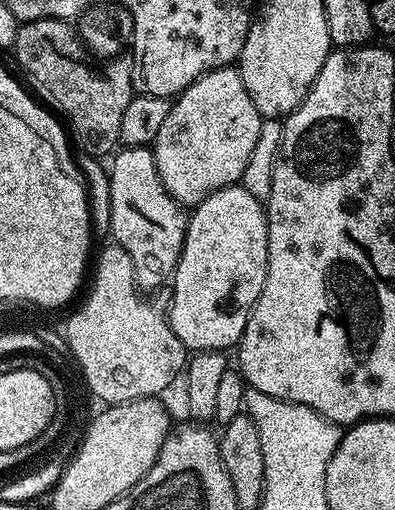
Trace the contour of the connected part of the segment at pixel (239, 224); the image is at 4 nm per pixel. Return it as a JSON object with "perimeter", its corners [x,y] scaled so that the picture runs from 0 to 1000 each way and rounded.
{"perimeter":[[[587,361],[532,380],[509,400],[494,402],[476,424],[476,449],[456,510],[435,535],[435,598],[420,604],[425,637],[486,690],[567,690],[595,684],[623,647],[653,576],[673,553],[678,527],[678,420],[671,402],[633,373]]]}

